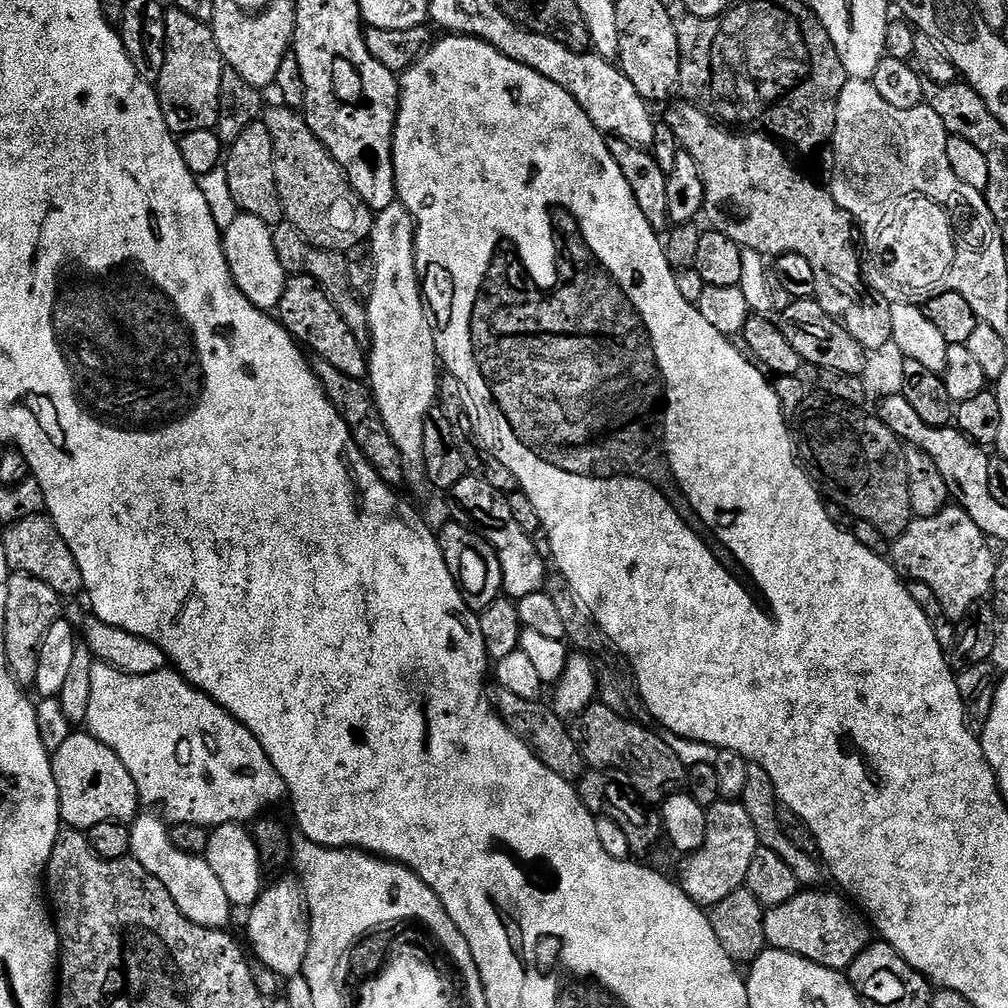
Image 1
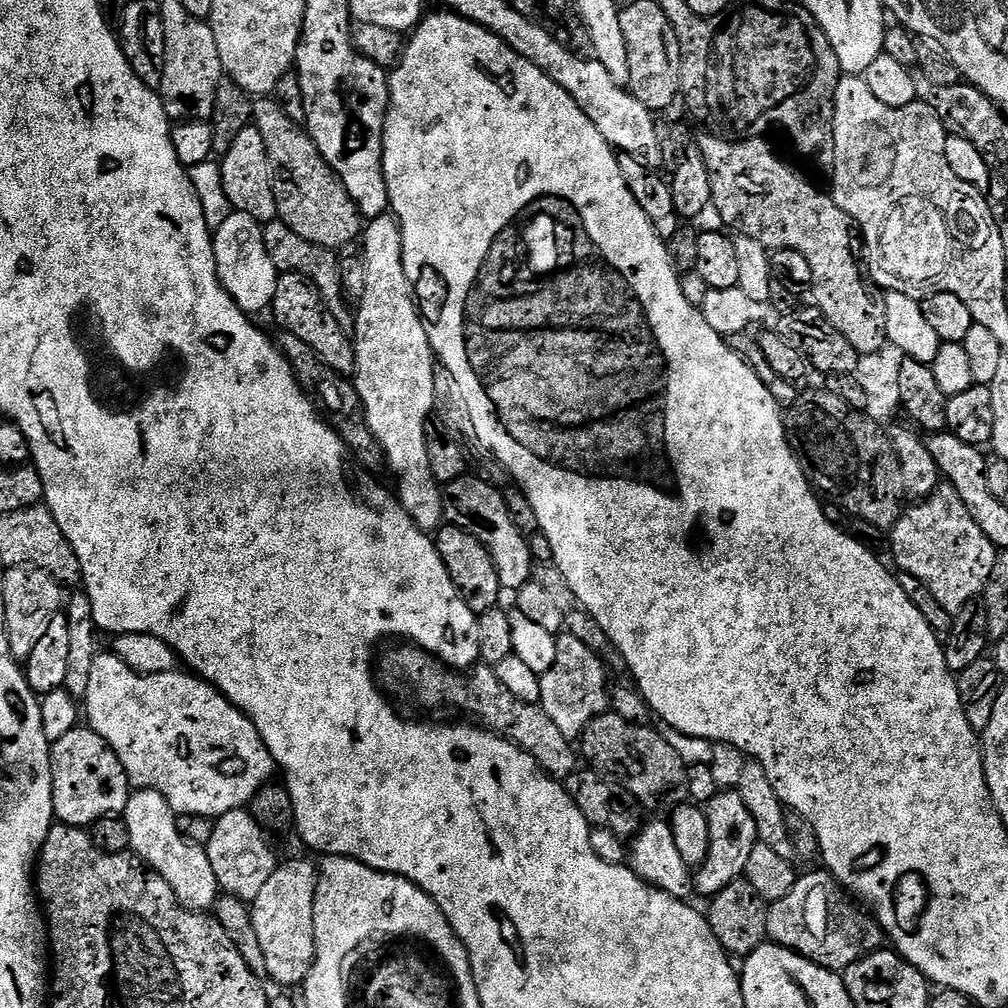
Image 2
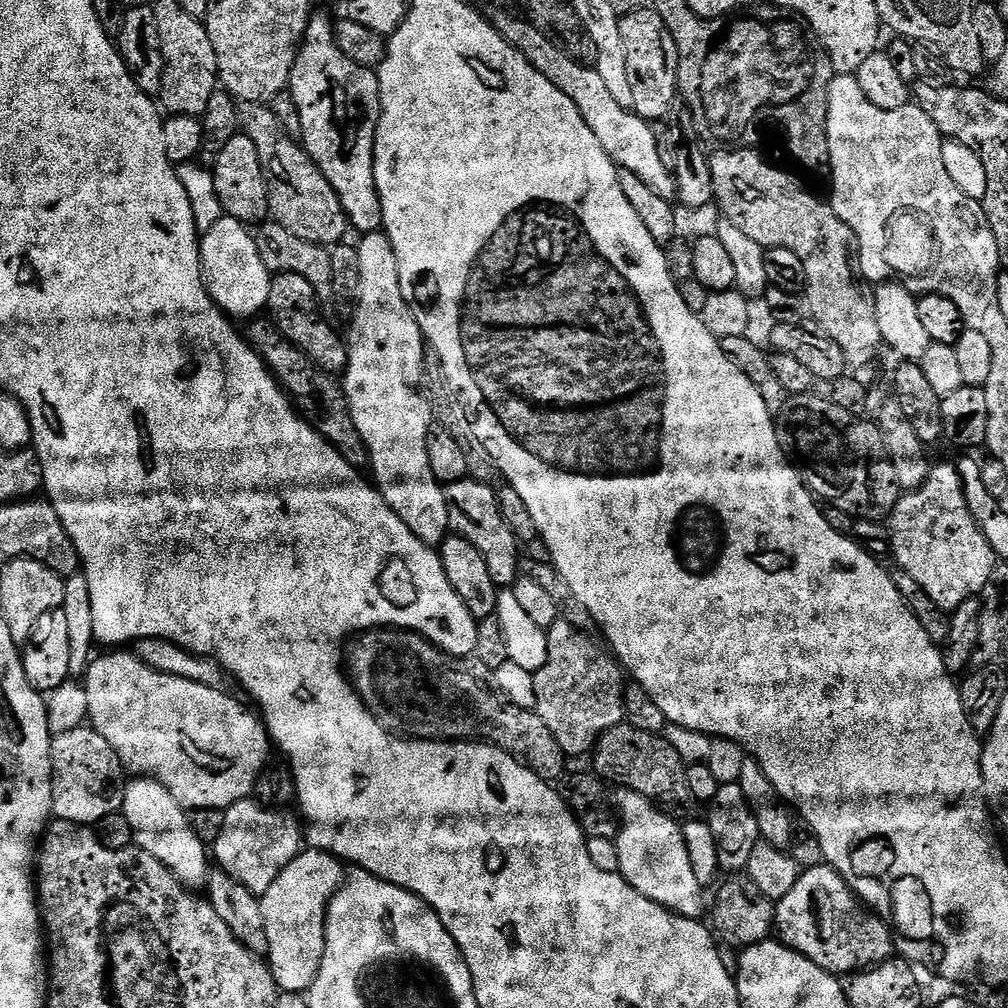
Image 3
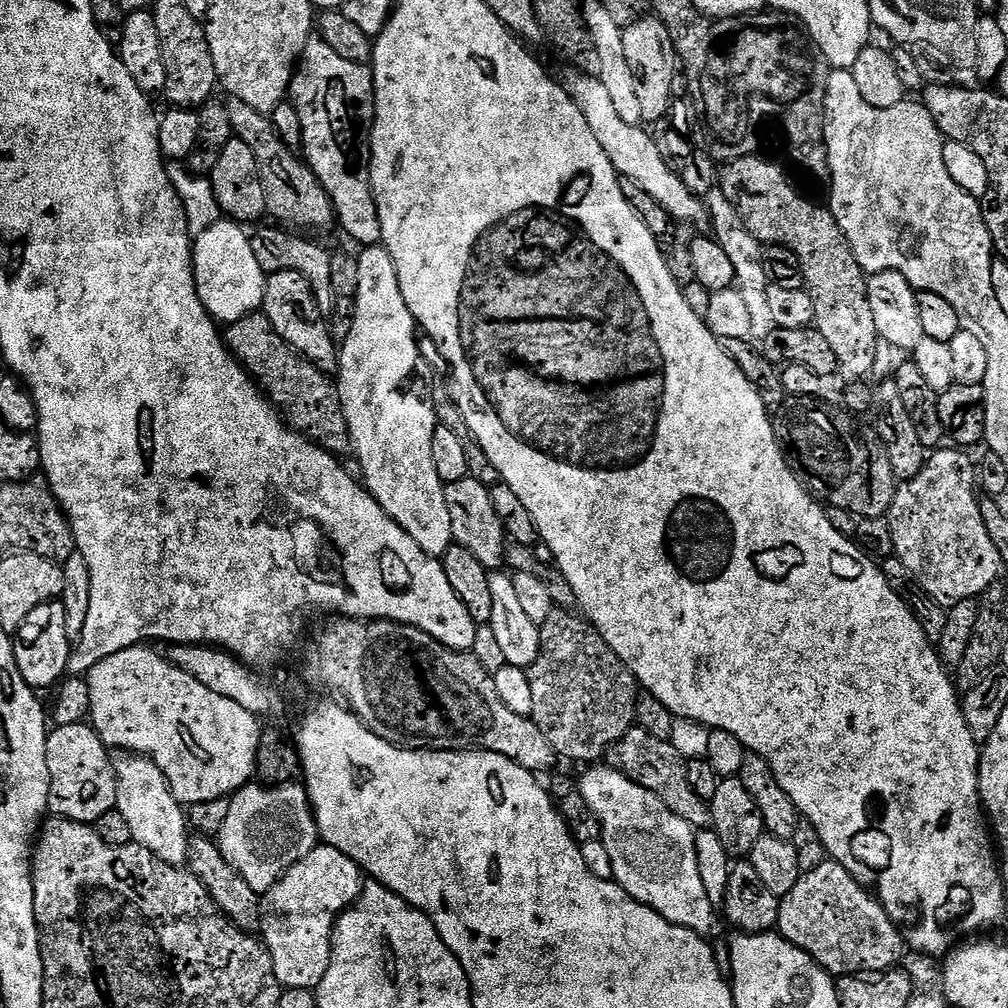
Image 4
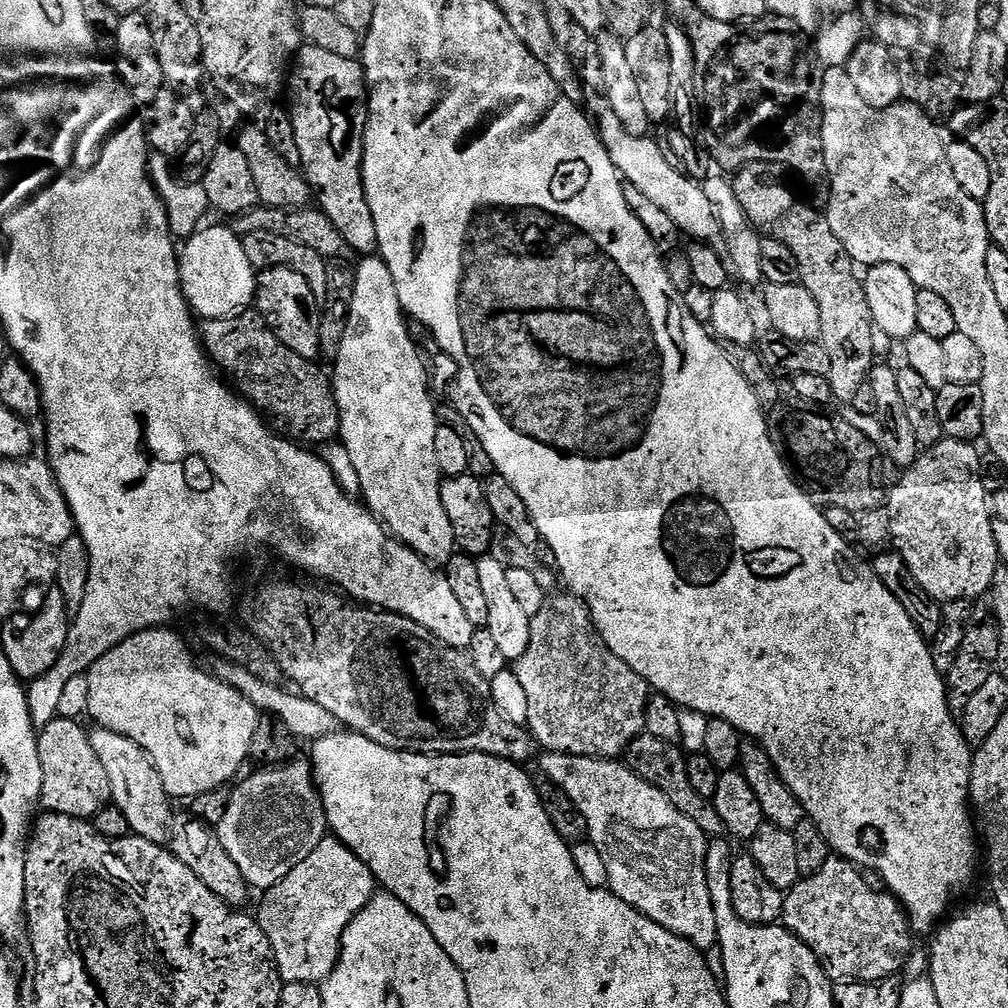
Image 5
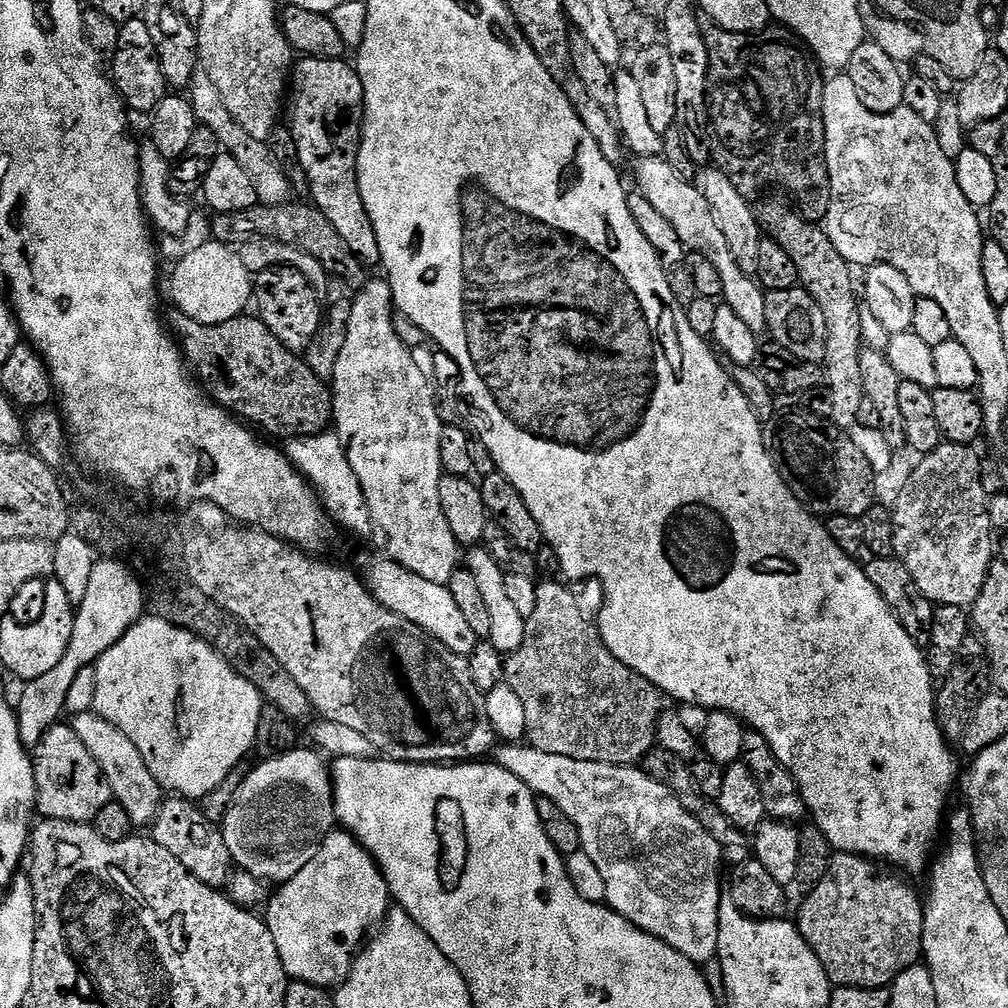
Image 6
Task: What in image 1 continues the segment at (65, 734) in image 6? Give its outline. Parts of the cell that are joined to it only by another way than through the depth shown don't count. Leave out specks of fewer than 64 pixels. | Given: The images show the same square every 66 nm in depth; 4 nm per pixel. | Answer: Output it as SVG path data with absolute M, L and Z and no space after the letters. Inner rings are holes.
M76 730L70 738L66 738L65 744L57 752L51 753L51 757L54 782L58 786L60 818L69 829L87 830L98 826L98 822L111 820L117 820L119 824L131 825L136 819L141 811L142 801L134 786L134 778L130 778L130 772L126 770L126 766L122 766L122 758L118 758L118 754L110 750L110 746L98 742L98 738L94 738L87 731Z

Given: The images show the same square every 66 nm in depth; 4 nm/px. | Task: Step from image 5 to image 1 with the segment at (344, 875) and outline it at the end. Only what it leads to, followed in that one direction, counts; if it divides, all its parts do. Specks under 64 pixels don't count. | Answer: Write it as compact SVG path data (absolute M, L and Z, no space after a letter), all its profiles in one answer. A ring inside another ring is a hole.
M280 880L277 884L269 883L261 891L260 896L256 899L255 904L247 909L248 916L248 940L252 943L251 955L259 963L263 964L269 973L272 972L281 978L287 978L303 973L304 962L306 960L306 950L308 949L308 917L306 915L306 905L300 890L299 883L288 880Z

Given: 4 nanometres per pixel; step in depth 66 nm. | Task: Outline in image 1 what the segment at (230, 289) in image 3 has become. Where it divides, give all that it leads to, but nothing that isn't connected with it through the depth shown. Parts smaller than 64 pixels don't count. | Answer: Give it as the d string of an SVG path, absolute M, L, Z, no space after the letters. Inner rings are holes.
M241 214L234 218L229 228L223 229L222 239L226 262L238 290L242 290L244 297L255 308L261 308L267 313L279 309L286 273L282 262L278 262L278 254L274 254L274 238L270 225L262 222L262 218Z

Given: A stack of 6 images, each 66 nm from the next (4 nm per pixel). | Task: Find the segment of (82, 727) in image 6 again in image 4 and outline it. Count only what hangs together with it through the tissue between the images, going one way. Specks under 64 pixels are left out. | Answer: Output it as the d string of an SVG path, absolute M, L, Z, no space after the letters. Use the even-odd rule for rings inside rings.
M124 754L121 757L121 760L115 761L118 782L115 807L122 814L122 818L126 818L133 841L162 858L162 862L183 865L188 858L190 839L185 809L172 793L168 780L153 760L135 754Z

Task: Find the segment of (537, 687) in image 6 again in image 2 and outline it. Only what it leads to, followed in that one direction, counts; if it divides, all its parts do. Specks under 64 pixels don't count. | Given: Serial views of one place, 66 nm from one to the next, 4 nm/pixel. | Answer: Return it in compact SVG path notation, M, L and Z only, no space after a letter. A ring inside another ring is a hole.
M567 635L556 636L556 653L554 666L540 677L540 702L544 713L562 730L567 740L579 741L580 735L594 718L604 715L610 708L610 689L608 690L610 672L585 643Z

